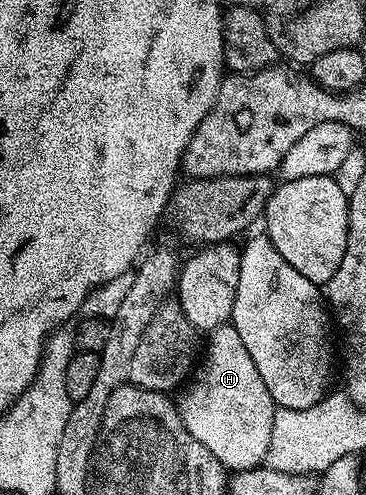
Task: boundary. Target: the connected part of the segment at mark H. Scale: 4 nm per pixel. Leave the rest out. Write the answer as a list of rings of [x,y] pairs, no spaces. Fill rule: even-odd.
[[[231,322],[207,332],[206,339],[208,344],[202,347],[204,360],[199,360],[190,379],[192,388],[178,399],[184,431],[229,472],[259,467],[268,458],[270,429],[278,408]]]

